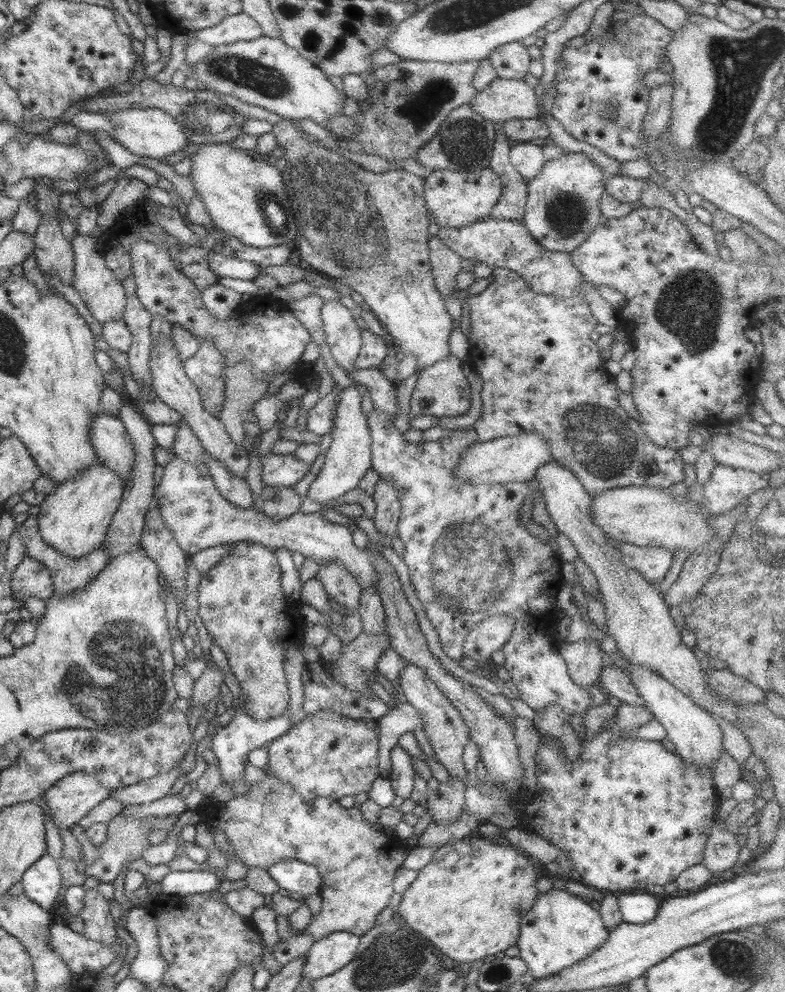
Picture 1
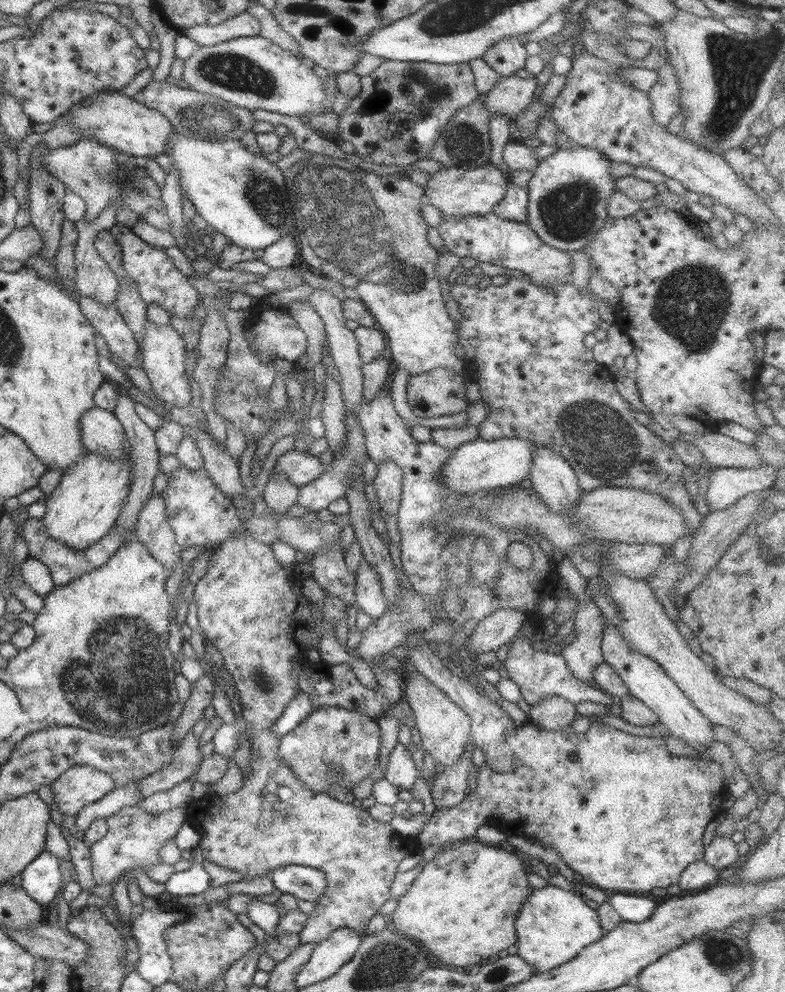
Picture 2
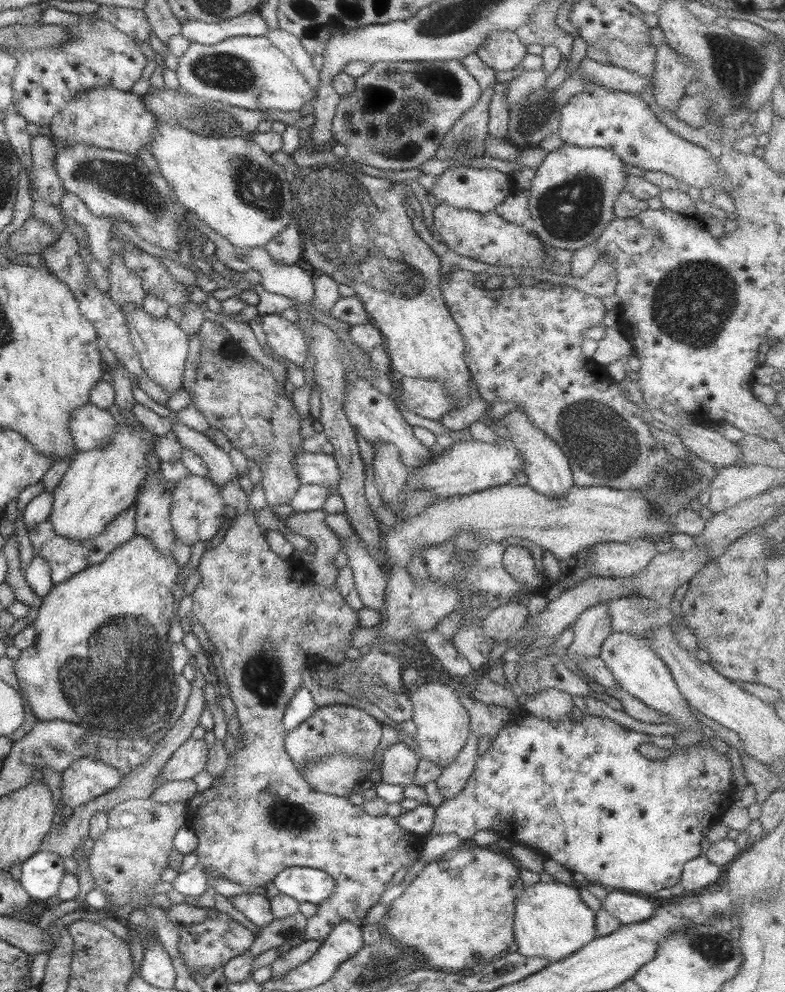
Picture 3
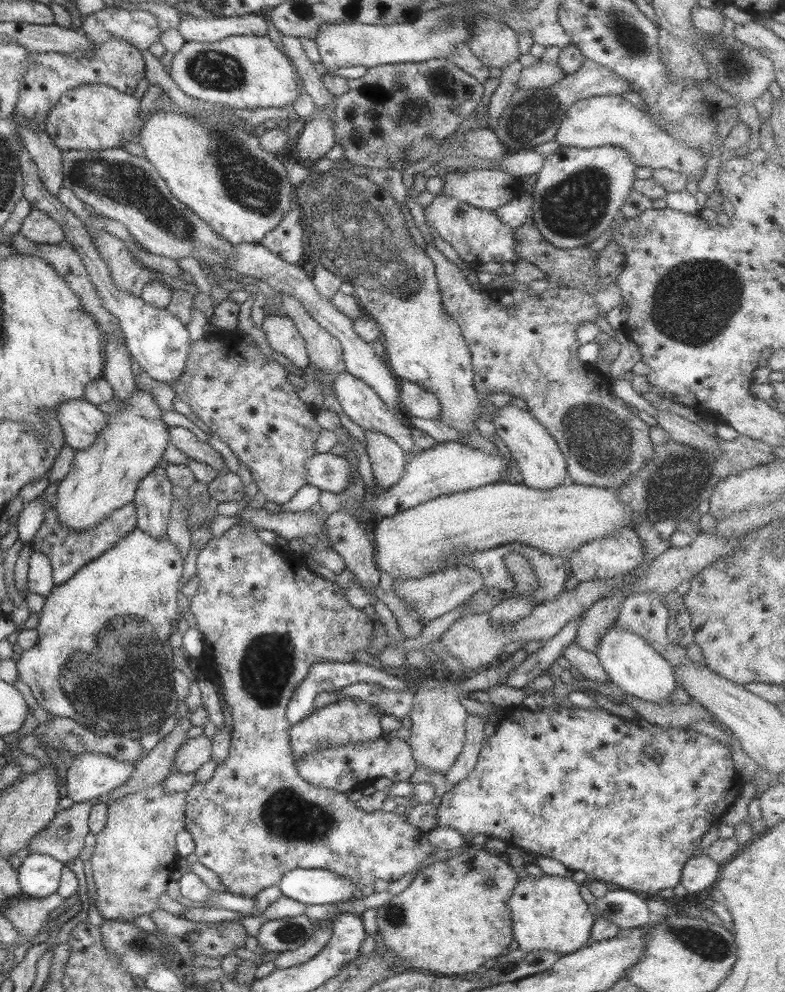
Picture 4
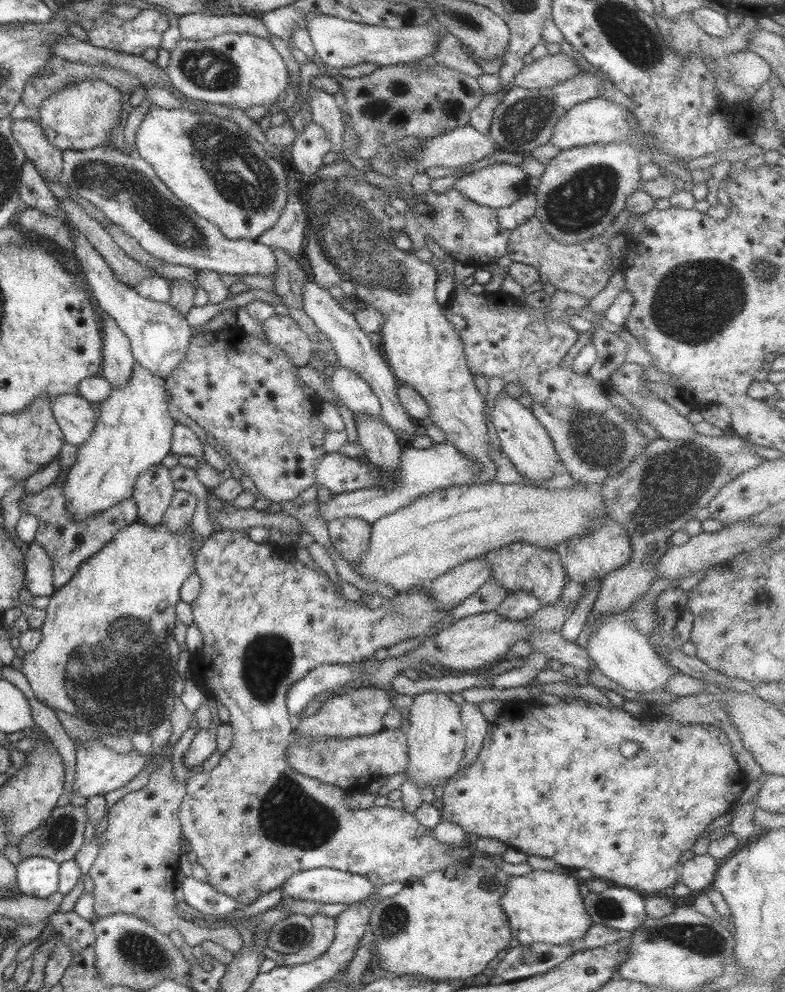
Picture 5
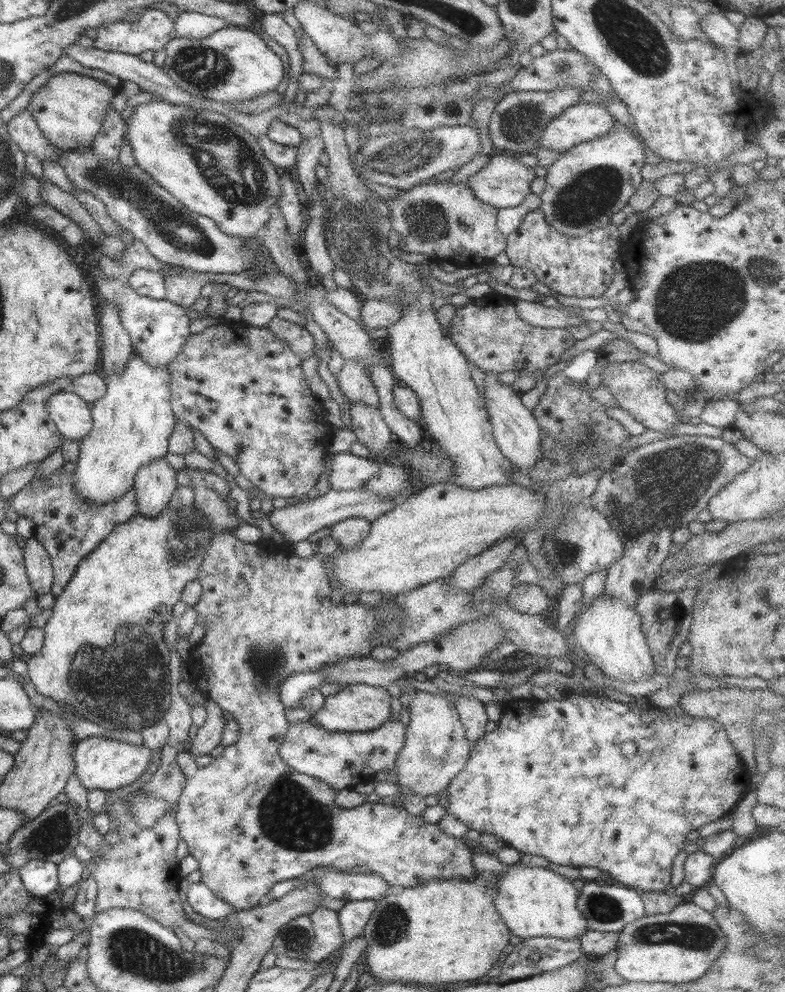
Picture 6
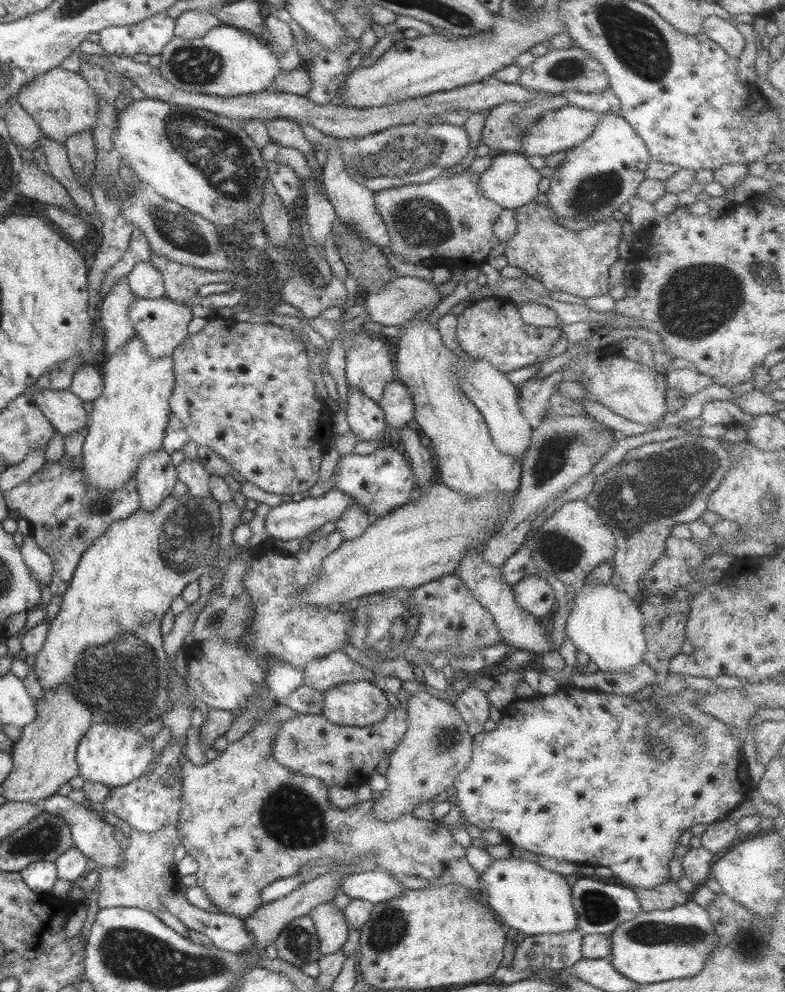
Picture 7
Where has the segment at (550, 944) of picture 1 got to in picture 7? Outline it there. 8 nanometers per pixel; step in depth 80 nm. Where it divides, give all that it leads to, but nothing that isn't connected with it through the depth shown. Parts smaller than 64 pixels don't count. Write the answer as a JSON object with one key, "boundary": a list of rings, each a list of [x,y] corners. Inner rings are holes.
{"boundary":[[[499,858],[481,872],[487,904],[512,933],[526,935],[564,934],[578,928],[572,905],[572,887],[564,876],[522,858]]]}

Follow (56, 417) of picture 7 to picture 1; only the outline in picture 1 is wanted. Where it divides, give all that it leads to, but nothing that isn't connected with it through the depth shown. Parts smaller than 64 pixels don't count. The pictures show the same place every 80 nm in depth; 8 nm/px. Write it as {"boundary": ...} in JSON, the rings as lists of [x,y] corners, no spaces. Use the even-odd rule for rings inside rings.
{"boundary":[[[98,410],[89,428],[90,444],[99,463],[114,470],[126,485],[130,480],[136,453],[124,424],[115,416],[108,416],[103,410]]]}

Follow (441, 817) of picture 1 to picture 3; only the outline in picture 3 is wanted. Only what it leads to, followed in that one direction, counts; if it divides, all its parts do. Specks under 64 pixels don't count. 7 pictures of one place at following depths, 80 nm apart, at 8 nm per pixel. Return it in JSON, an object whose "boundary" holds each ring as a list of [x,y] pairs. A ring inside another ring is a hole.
{"boundary":[[[470,731],[467,743],[458,756],[446,767],[441,769],[441,776],[436,783],[444,799],[451,799],[465,785],[467,778],[474,772],[478,755],[479,736]]]}

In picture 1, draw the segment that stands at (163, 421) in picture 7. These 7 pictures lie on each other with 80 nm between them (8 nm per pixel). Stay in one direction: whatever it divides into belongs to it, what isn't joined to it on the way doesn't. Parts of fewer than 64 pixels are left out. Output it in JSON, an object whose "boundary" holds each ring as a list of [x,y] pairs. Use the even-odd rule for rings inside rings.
{"boundary":[[[101,463],[89,466],[89,468],[80,472],[80,476],[61,484],[56,491],[48,495],[40,504],[41,511],[37,515],[37,521],[39,522],[39,531],[44,543],[52,546],[52,549],[58,550],[60,554],[72,559],[82,558],[82,556],[90,554],[92,550],[102,547],[110,523],[121,505],[125,488],[126,485],[118,478],[118,474]]]}

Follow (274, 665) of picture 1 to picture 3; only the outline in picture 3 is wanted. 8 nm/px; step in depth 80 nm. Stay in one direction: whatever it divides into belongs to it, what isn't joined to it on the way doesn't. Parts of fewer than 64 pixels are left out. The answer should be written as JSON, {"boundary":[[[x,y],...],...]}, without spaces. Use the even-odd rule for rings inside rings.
{"boundary":[[[232,478],[232,482],[218,487],[218,491],[220,491],[220,497],[222,497],[225,504],[235,508],[238,513],[228,525],[228,530],[226,535],[222,538],[222,542],[220,542],[216,548],[206,550],[200,558],[200,564],[198,564],[197,569],[199,569],[199,573],[201,574],[201,580],[192,594],[192,611],[195,616],[194,618],[205,628],[214,648],[216,648],[220,656],[222,656],[220,664],[222,665],[222,670],[225,672],[228,687],[225,687],[220,681],[218,681],[218,687],[221,690],[223,698],[230,697],[236,706],[236,716],[238,717],[238,722],[240,722],[240,738],[237,742],[242,744],[242,748],[236,747],[234,754],[229,757],[223,773],[216,778],[216,781],[220,780],[219,785],[212,785],[203,792],[196,792],[194,797],[186,802],[188,826],[194,830],[198,837],[198,846],[194,852],[198,857],[198,863],[202,867],[213,868],[216,872],[220,872],[224,879],[231,880],[244,887],[244,889],[252,889],[252,891],[258,887],[268,887],[277,874],[280,874],[280,872],[290,867],[314,867],[315,869],[323,870],[330,874],[332,878],[336,879],[336,891],[334,891],[334,895],[332,895],[331,899],[318,905],[317,914],[307,920],[306,931],[304,932],[305,941],[324,940],[340,922],[350,922],[358,927],[365,925],[368,910],[380,902],[384,891],[386,891],[387,887],[392,883],[394,873],[401,868],[407,868],[409,864],[413,864],[420,859],[425,838],[402,828],[402,826],[398,824],[396,817],[390,817],[387,814],[384,816],[372,816],[365,810],[362,810],[361,806],[350,803],[348,797],[336,796],[314,790],[306,780],[304,780],[303,774],[301,773],[302,770],[297,767],[297,764],[286,752],[285,738],[288,732],[285,729],[283,718],[286,707],[295,696],[295,691],[302,685],[302,679],[300,679],[302,678],[302,671],[304,668],[307,668],[310,662],[314,662],[316,658],[325,658],[330,649],[344,656],[344,660],[348,658],[346,652],[347,648],[351,646],[353,632],[361,628],[359,614],[346,603],[342,595],[340,595],[338,588],[319,585],[314,582],[312,578],[308,577],[306,574],[306,563],[304,563],[300,557],[292,556],[292,558],[288,560],[282,560],[282,558],[272,552],[265,538],[261,523],[256,516],[256,512],[247,507],[249,496],[242,490],[239,478]]]}

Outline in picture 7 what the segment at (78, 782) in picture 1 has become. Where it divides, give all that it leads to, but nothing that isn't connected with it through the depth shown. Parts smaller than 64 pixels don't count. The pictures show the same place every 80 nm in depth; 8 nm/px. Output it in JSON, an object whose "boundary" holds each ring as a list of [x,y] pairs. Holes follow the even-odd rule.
{"boundary":[[[109,722],[92,724],[78,745],[79,779],[101,782],[110,788],[124,786],[147,772],[152,756],[152,740],[140,734],[135,726]]]}

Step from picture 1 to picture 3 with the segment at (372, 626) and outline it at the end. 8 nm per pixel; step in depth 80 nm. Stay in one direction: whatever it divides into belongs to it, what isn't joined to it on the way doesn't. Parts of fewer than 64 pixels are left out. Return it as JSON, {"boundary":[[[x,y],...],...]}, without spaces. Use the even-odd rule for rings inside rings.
{"boundary":[[[346,513],[327,514],[325,521],[340,540],[343,552],[348,555],[348,566],[352,569],[355,588],[361,596],[364,607],[380,612],[380,609],[385,606],[388,575],[368,554],[362,539],[355,535]]]}

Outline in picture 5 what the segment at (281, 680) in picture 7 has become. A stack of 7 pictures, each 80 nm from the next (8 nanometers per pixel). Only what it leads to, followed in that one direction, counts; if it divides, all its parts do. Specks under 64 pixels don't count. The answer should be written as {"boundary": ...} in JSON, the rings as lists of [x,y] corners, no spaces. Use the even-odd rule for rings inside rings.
{"boundary":[[[363,662],[317,666],[314,670],[308,671],[303,679],[290,685],[288,698],[286,698],[288,712],[295,716],[302,714],[316,696],[336,689],[351,680],[356,680],[356,678],[365,680]]]}

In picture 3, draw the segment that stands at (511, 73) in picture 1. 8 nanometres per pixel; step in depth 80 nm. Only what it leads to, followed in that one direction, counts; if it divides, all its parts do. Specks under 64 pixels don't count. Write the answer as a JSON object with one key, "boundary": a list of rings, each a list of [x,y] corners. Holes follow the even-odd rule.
{"boundary":[[[494,31],[485,36],[485,41],[475,50],[480,60],[494,71],[509,71],[521,67],[526,56],[526,45],[520,42],[514,31]]]}

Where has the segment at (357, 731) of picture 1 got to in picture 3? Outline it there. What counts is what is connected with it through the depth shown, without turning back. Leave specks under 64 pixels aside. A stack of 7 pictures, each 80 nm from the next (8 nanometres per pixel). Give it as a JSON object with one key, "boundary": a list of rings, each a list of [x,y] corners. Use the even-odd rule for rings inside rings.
{"boundary":[[[327,705],[319,707],[304,722],[287,733],[285,749],[300,770],[318,762],[324,755],[350,753],[360,757],[372,757],[380,744],[382,724],[357,707],[351,705]]]}

